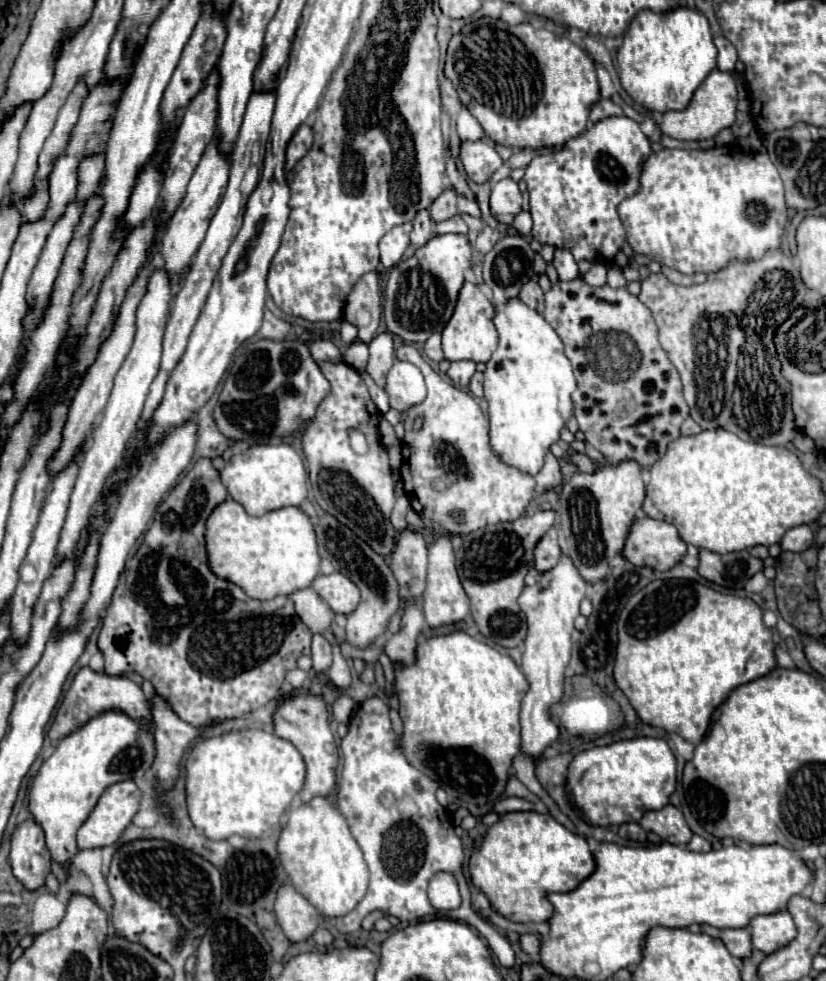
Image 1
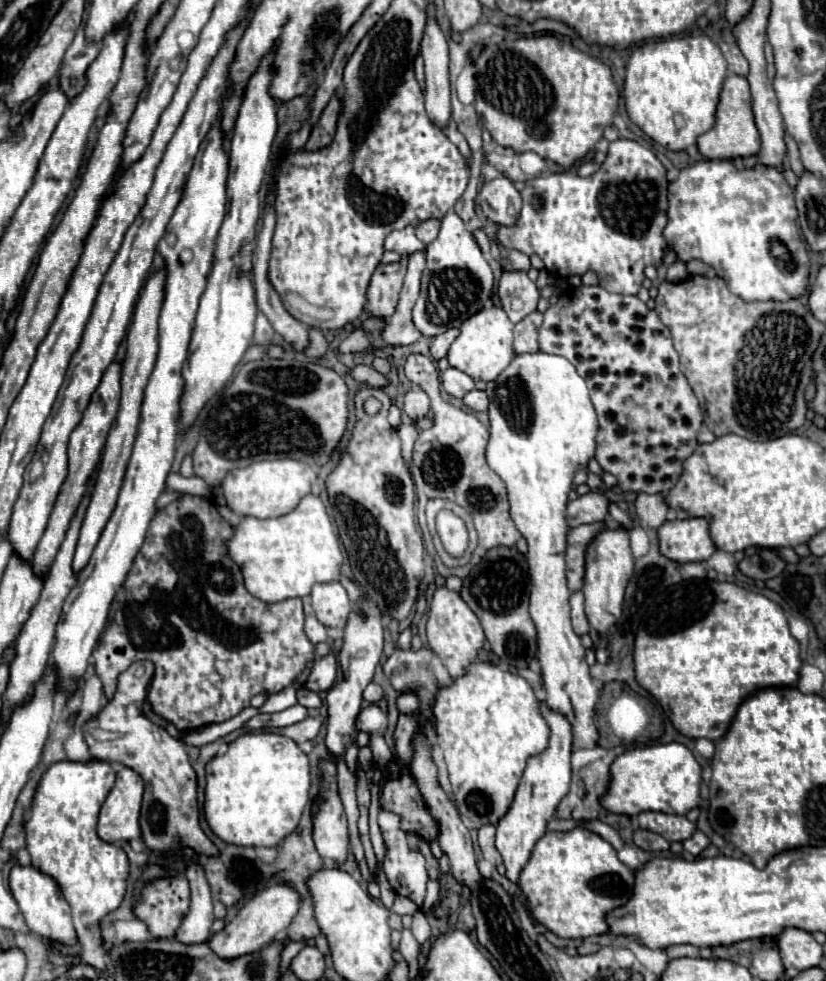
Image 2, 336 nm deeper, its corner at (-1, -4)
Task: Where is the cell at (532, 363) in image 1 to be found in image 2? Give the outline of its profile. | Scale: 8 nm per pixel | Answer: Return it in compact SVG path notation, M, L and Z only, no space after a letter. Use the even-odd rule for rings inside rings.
M543 352L535 354L519 354L513 362L503 370L503 374L487 384L489 396L489 444L487 444L487 464L493 472L501 476L507 484L511 518L517 530L527 540L527 564L531 576L531 606L529 614L537 628L539 650L537 660L541 666L545 704L565 716L571 724L573 732L573 752L581 748L595 748L599 740L599 732L593 724L595 704L599 700L599 688L593 684L589 674L589 664L585 662L585 648L581 646L581 638L571 628L569 618L569 590L565 578L565 550L567 550L567 520L565 508L569 502L569 490L573 486L573 476L577 470L587 470L591 458L595 458L597 448L597 414L591 404L585 380L575 372L575 366L563 356L549 356Z

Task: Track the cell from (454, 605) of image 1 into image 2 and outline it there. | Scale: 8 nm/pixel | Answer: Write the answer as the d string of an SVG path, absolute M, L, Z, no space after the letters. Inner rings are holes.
M445 586L437 588L433 594L433 602L427 618L427 642L429 642L429 648L447 666L453 680L467 672L467 666L477 658L485 642L485 634L479 624L479 618L471 612L471 608L461 600L457 592L447 590Z

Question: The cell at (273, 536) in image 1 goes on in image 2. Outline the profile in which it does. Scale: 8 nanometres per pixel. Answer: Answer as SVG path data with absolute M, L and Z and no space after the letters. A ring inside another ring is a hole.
M307 494L299 506L279 518L259 520L247 516L235 528L235 536L227 542L231 558L241 566L245 588L263 602L281 602L287 598L303 598L313 584L333 582L339 578L341 546L333 532L325 504L319 496Z

